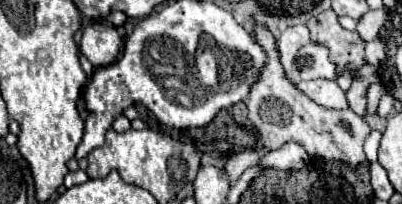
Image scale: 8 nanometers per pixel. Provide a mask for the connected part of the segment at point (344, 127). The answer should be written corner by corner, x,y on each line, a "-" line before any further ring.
257,29
255,31
255,39
257,43
261,43
261,47
267,53
267,65
259,77
259,81
251,87
251,95
245,101
247,109
249,109
249,119
251,124
263,139
263,146
255,153
247,153
247,155
231,155
225,163
225,171
229,177
229,183
235,185
237,179
241,177
241,173
249,167
253,167
267,151
277,150
283,143
287,141
299,141
301,145
305,145
307,153
311,157
321,157
321,159
333,159
333,161
345,161
351,167
357,167
359,163
365,161
365,153
363,153
363,141
367,137
367,133
371,131
369,125
365,123
363,117
355,115
351,109
343,109
343,111
333,111
333,109
323,109
319,105
315,105
309,97
305,97
287,77
285,71
279,63
279,55
277,55
277,45
273,35
267,29

